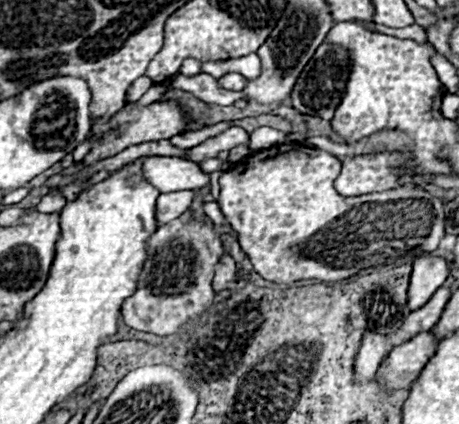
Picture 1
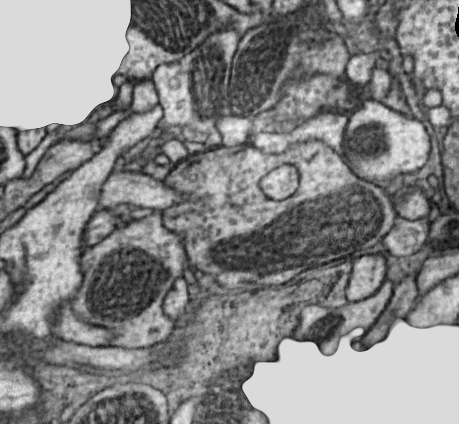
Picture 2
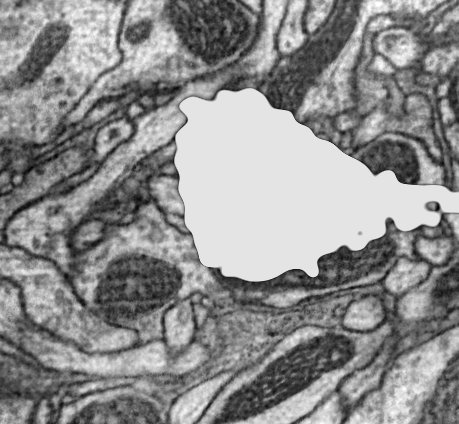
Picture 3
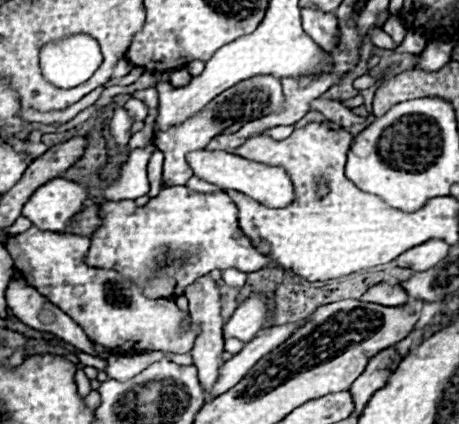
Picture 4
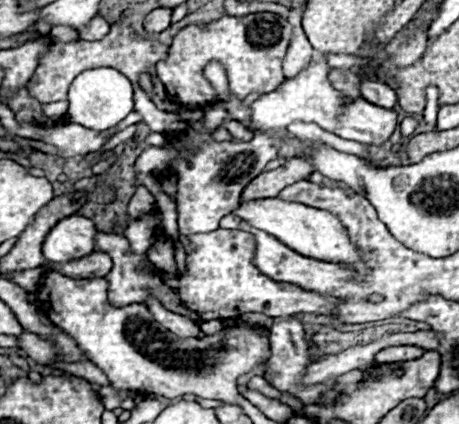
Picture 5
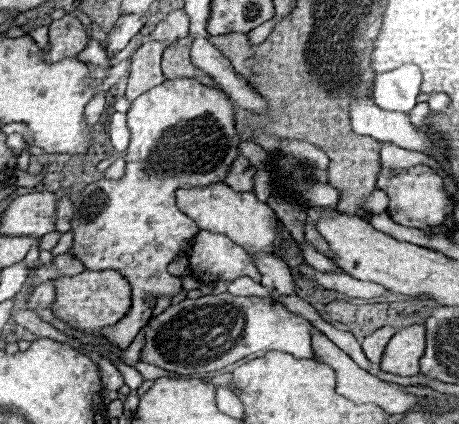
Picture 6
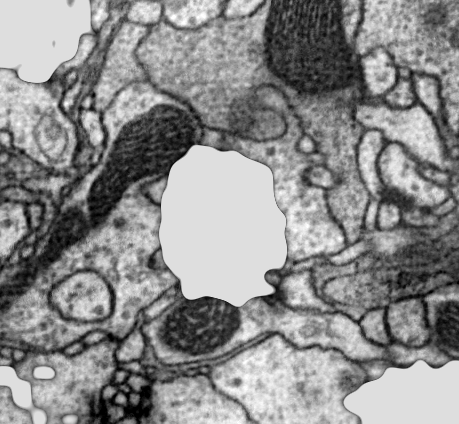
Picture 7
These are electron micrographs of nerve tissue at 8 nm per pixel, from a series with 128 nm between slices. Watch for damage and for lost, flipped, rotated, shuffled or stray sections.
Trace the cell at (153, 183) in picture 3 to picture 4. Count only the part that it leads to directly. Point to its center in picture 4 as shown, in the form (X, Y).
(271, 185)

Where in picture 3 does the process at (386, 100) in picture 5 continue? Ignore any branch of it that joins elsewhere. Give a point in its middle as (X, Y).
(291, 38)

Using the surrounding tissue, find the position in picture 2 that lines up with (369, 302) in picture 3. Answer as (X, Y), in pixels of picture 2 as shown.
(365, 270)

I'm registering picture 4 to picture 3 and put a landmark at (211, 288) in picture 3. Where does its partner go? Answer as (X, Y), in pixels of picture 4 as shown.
(238, 264)

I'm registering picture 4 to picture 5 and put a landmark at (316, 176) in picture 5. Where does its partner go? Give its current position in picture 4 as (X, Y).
(286, 127)

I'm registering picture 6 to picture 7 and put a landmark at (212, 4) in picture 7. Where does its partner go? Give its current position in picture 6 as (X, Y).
(247, 13)

